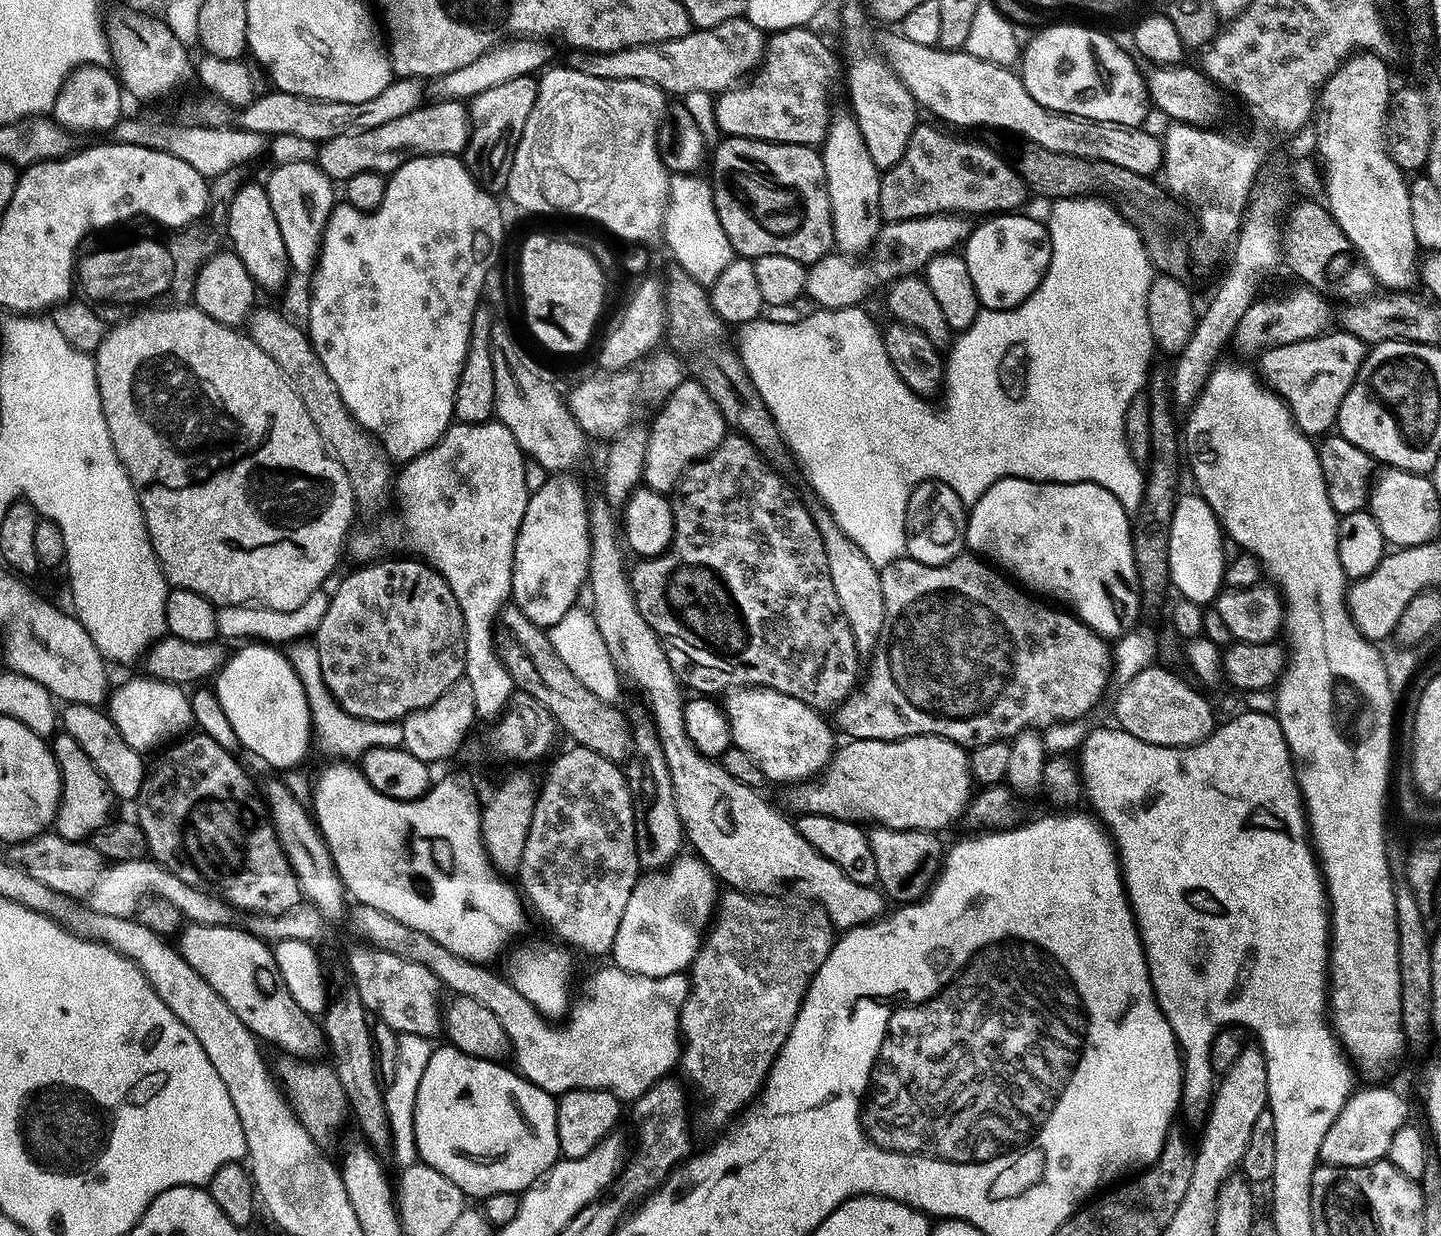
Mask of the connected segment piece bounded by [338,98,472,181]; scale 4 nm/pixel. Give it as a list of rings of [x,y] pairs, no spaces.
[[[435,99],[434,104],[421,103],[419,108],[402,114],[402,118],[393,118],[382,126],[362,130],[360,133],[344,134],[338,141],[340,147],[341,181],[354,178],[354,174],[363,172],[383,172],[391,174],[403,166],[413,156],[460,156],[468,145],[468,135],[472,133],[472,124],[468,120],[468,104],[463,99]]]

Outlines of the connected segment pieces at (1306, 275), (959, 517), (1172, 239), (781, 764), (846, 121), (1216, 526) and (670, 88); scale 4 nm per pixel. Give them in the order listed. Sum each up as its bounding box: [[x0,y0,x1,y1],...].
[[1282,198,1353,290],[904,480,968,566],[1010,139,1190,278],[722,687,836,785],[822,115,882,254],[1168,492,1224,606],[566,18,766,98]]

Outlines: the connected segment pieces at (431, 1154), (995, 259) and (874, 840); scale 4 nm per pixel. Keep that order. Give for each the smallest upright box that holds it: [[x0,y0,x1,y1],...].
[[414,1046,561,1198],[962,214,1052,312],[867,824,946,902]]

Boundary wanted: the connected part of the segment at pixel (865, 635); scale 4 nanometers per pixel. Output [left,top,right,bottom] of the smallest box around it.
[811,506,886,657]

